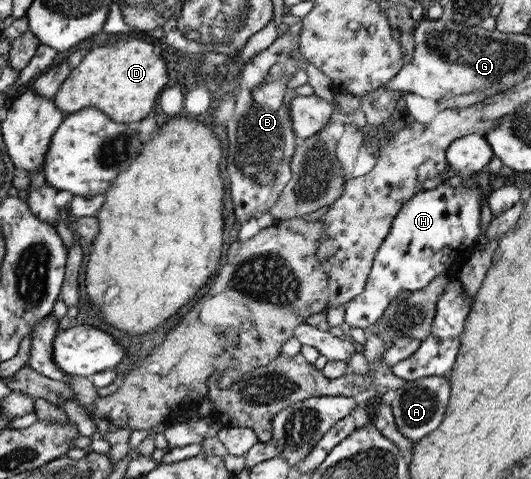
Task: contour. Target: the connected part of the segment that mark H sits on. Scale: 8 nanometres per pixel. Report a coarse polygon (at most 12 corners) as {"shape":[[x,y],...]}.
{"shape":[[469,182],[407,200],[364,291],[345,305],[369,329],[404,290],[425,288],[476,246]]}

